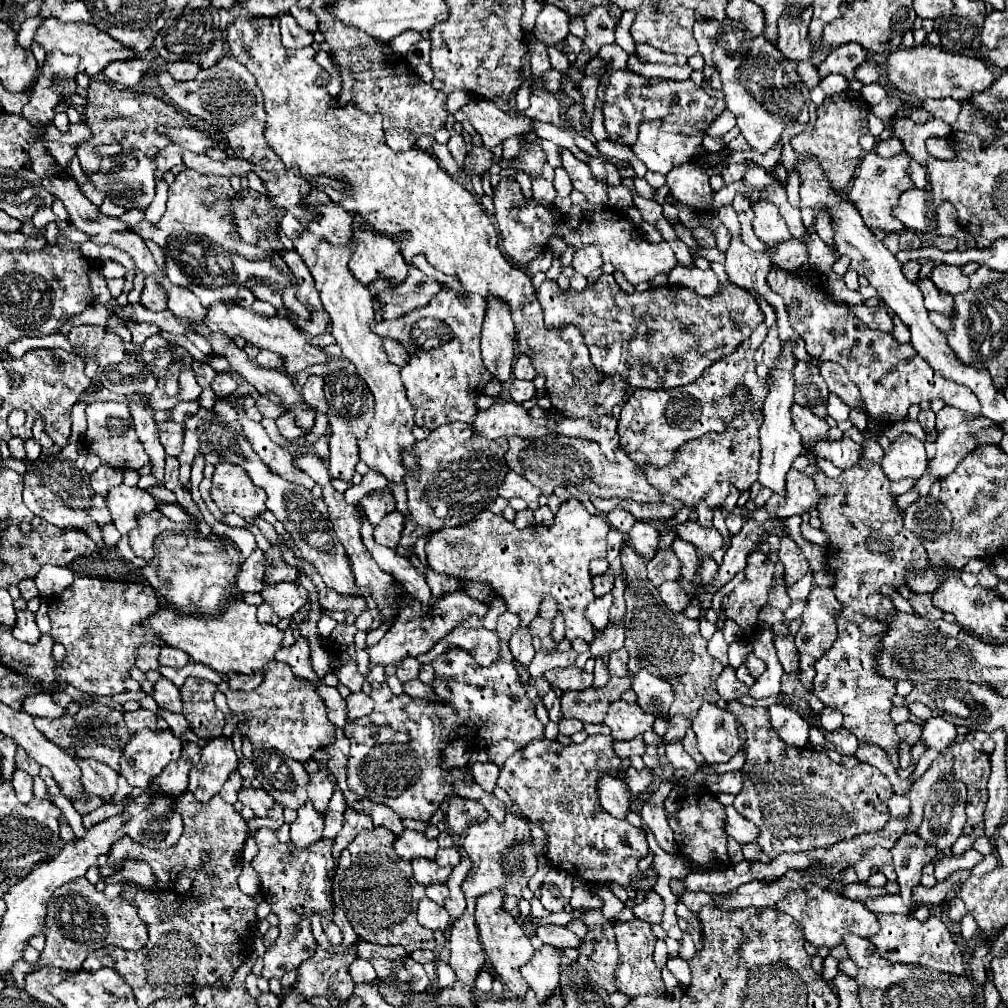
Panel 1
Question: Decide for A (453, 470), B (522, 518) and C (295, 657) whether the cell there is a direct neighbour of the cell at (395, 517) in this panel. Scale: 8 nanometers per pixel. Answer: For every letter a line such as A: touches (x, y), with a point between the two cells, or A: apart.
A: touches (401, 533)
B: apart
C: apart

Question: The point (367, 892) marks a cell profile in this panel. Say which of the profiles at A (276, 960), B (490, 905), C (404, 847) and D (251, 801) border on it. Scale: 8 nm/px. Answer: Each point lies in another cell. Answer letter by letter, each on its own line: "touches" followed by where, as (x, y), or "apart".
A: touches (332, 883)
B: apart
C: touches (396, 851)
D: apart

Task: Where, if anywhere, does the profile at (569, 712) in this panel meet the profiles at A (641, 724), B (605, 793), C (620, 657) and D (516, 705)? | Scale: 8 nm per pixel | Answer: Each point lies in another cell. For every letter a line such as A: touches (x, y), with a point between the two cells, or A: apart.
A: touches (608, 707)
B: apart
C: touches (619, 676)
D: apart

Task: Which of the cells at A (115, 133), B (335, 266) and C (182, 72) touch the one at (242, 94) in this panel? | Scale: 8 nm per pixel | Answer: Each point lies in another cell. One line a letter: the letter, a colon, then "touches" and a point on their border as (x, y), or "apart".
A: touches (177, 108)
B: touches (307, 209)
C: touches (182, 80)

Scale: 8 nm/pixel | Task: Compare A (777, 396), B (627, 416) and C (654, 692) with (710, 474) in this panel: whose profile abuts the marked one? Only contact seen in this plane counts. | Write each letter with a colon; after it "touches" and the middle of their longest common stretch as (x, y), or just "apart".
A: touches (763, 416)
B: touches (698, 438)
C: apart

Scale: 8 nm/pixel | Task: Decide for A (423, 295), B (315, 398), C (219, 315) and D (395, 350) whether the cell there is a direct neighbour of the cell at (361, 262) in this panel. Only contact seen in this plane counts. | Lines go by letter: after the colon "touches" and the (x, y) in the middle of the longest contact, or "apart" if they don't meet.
A: touches (385, 279)
B: apart
C: apart
D: apart

